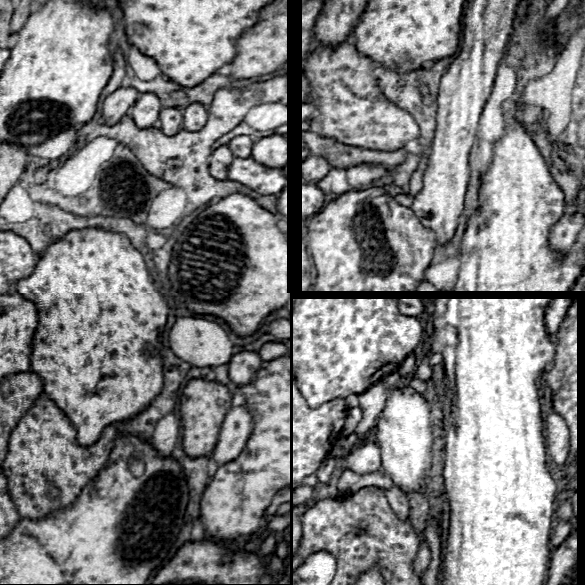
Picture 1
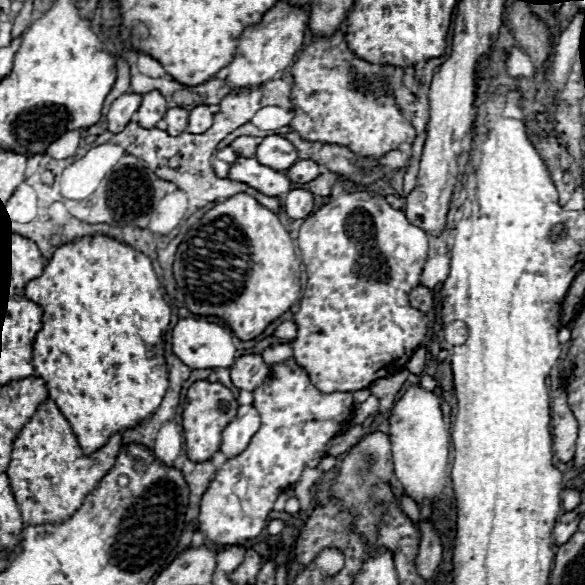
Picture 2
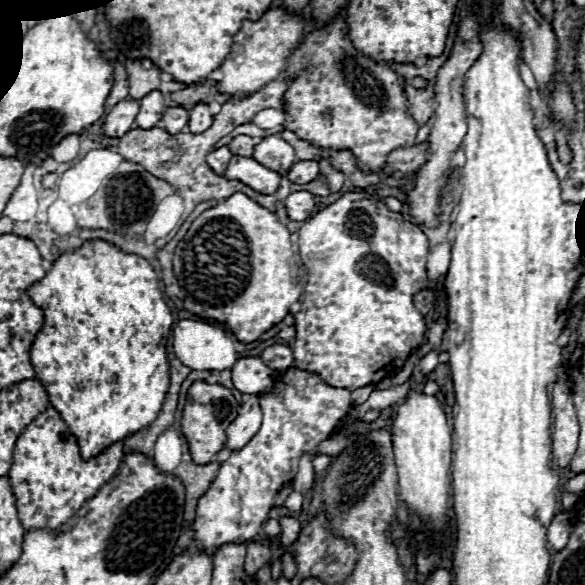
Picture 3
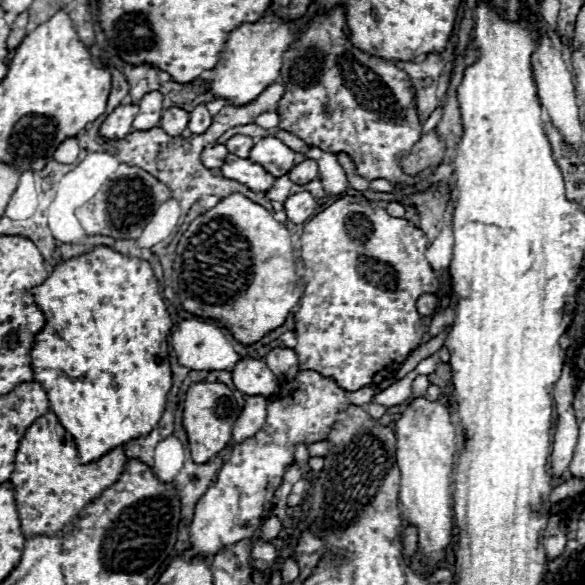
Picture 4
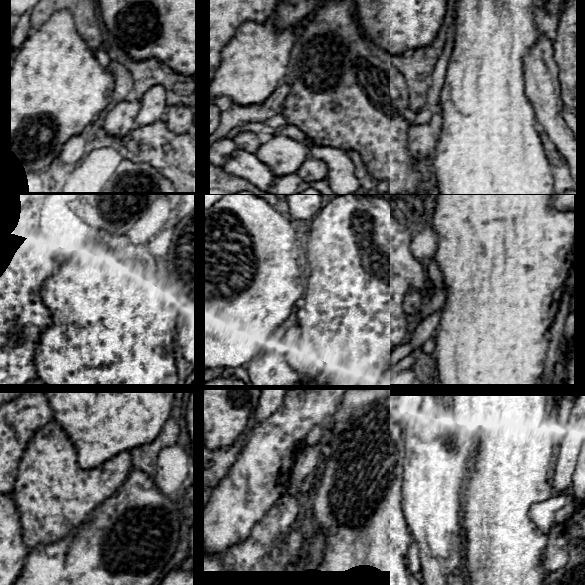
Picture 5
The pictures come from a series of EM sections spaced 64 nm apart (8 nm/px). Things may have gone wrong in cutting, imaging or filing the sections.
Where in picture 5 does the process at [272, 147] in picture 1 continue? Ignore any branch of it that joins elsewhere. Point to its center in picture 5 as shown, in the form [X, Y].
[285, 156]

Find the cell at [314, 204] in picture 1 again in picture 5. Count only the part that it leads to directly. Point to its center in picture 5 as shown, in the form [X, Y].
[305, 203]

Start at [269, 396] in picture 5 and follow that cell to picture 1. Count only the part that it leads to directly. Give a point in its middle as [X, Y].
[237, 427]

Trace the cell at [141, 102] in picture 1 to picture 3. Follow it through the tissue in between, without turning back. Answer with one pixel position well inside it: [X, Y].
[152, 106]

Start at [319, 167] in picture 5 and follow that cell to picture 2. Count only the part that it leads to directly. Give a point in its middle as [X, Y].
[306, 170]

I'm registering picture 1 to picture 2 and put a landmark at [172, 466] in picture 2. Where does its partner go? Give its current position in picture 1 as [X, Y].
[169, 465]

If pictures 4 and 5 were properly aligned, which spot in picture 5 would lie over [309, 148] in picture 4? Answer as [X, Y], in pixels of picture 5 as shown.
[318, 145]

